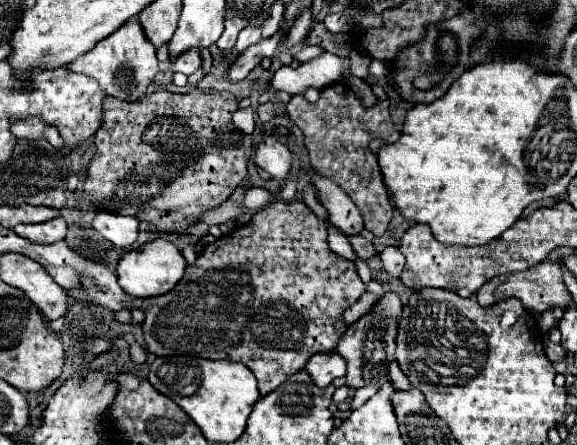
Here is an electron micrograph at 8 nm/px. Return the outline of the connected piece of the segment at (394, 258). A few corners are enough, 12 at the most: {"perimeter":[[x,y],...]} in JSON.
{"perimeter":[[388,244],[378,256],[384,272],[400,276],[404,256],[396,244]]}

